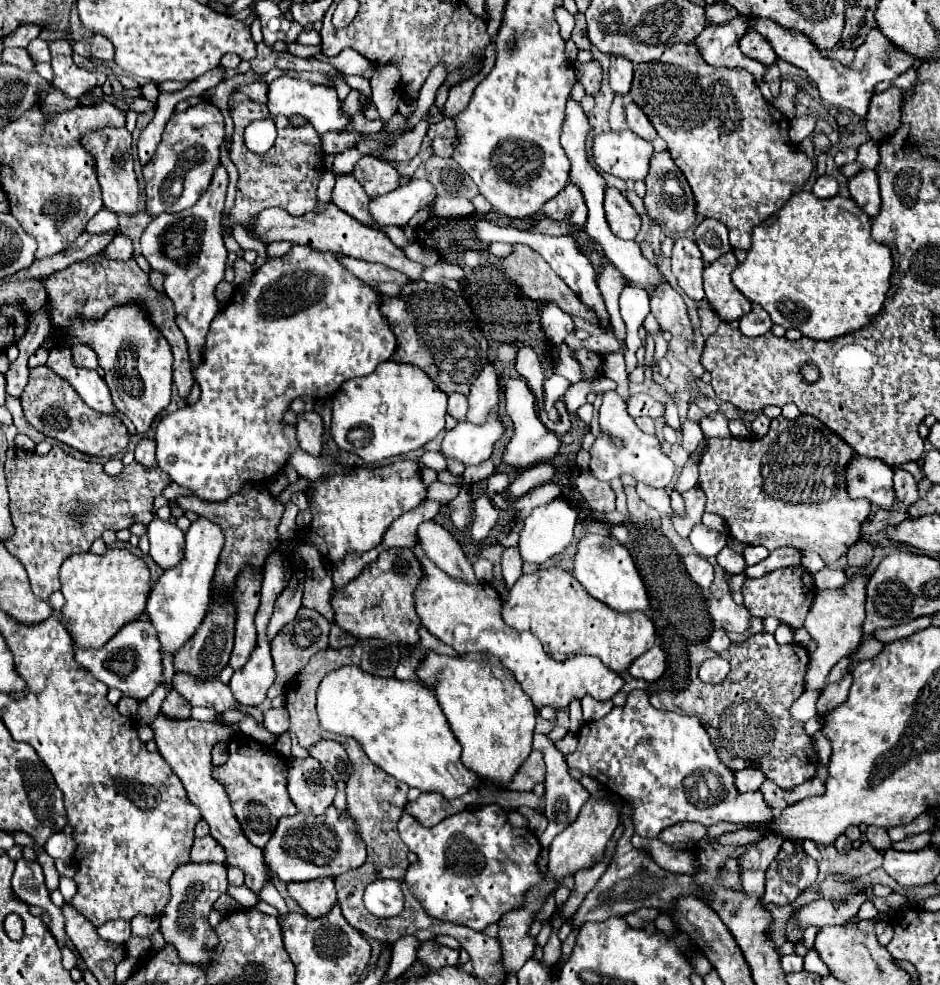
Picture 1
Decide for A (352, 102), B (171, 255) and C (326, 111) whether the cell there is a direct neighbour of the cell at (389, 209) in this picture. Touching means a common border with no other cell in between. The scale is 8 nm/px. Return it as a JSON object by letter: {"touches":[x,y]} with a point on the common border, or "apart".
{"A":"apart","B":"apart","C":"apart"}

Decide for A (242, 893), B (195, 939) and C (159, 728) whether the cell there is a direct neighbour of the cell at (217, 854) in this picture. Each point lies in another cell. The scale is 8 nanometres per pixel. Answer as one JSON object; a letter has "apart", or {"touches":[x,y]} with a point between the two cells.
{"A":"apart","B":{"touches":[207,861]},"C":{"touches":[220,844]}}

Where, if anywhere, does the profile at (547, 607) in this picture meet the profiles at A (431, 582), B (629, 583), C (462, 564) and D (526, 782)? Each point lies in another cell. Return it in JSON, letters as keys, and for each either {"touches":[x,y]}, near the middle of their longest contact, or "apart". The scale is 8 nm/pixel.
{"A":{"touches":[545,650]},"B":{"touches":[602,601]},"C":"apart","D":"apart"}

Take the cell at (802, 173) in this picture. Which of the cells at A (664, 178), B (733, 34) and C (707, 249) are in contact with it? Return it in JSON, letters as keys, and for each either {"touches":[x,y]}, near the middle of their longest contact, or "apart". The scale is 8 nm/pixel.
{"A":{"touches":[685,179]},"B":{"touches":[723,67]},"C":{"touches":[725,227]}}

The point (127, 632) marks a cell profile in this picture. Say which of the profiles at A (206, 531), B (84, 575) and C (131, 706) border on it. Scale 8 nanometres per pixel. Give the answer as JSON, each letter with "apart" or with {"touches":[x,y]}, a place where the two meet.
{"A":{"touches":[156,634]},"B":{"touches":[109,640]},"C":{"touches":[131,697]}}

